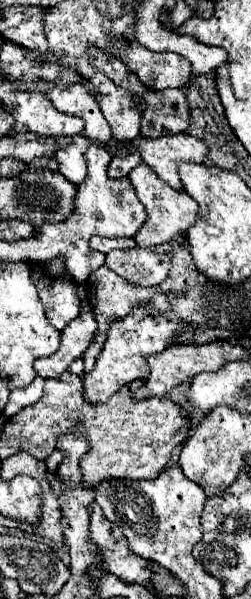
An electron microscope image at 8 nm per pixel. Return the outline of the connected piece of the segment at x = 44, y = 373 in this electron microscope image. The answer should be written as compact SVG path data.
M80 306L80 314L62 330L60 348L48 356L34 362L34 370L40 378L60 378L60 374L84 354L96 334L96 320L90 306Z

